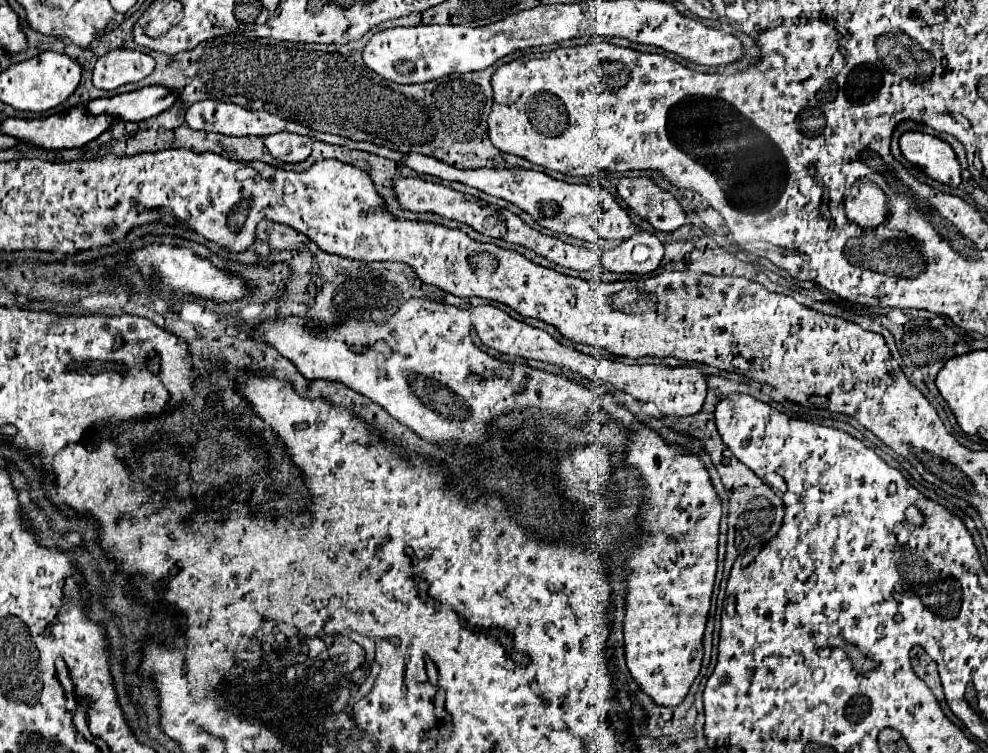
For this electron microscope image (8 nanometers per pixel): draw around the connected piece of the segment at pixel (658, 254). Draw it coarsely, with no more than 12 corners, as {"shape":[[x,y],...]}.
{"shape":[[638,232],[608,250],[608,270],[652,274],[662,242]]}

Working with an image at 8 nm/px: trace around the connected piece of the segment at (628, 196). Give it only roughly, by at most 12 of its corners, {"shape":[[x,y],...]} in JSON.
{"shape":[[622,178],[618,194],[656,230],[672,232],[686,214],[650,178]]}

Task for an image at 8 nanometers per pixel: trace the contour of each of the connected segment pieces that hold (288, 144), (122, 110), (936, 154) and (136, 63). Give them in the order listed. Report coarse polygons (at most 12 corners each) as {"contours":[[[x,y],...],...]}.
{"contours":[[[278,132],[264,138],[282,162],[304,162],[312,138]],[[146,86],[92,100],[90,114],[140,122],[168,110],[176,90]],[[904,132],[900,150],[930,178],[960,186],[962,168],[948,142]],[[116,48],[94,66],[94,86],[114,90],[148,76],[148,54]]]}

